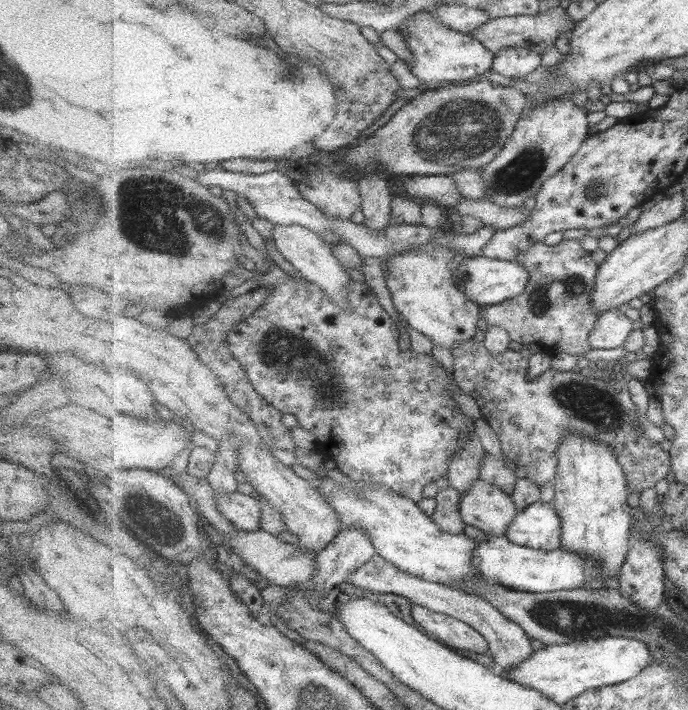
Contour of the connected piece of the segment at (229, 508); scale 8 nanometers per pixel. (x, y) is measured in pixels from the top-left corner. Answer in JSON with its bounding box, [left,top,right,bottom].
[215,491,262,531]

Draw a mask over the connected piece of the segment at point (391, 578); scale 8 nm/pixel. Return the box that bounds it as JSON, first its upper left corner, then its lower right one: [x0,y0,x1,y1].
[360,557,535,672]

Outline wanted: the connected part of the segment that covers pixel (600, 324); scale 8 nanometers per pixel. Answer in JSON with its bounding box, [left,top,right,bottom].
[590,308,633,350]

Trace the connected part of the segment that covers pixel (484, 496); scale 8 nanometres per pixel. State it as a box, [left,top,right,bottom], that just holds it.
[460,478,520,537]

